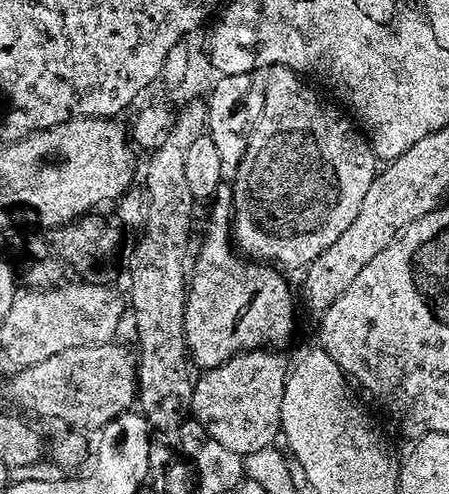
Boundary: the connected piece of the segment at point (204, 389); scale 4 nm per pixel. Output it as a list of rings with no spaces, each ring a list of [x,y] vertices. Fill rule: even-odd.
[[[238,361],[220,371],[210,372],[203,384],[194,388],[190,418],[213,441],[234,451],[250,453],[268,446],[277,435],[277,396],[281,391],[281,375],[267,363]]]

